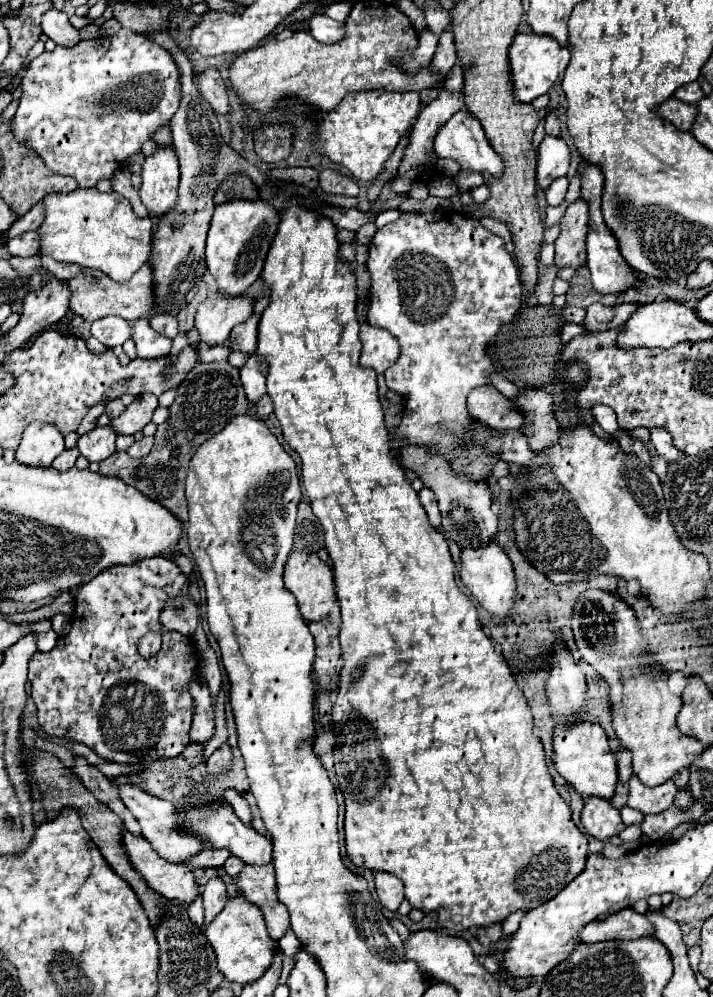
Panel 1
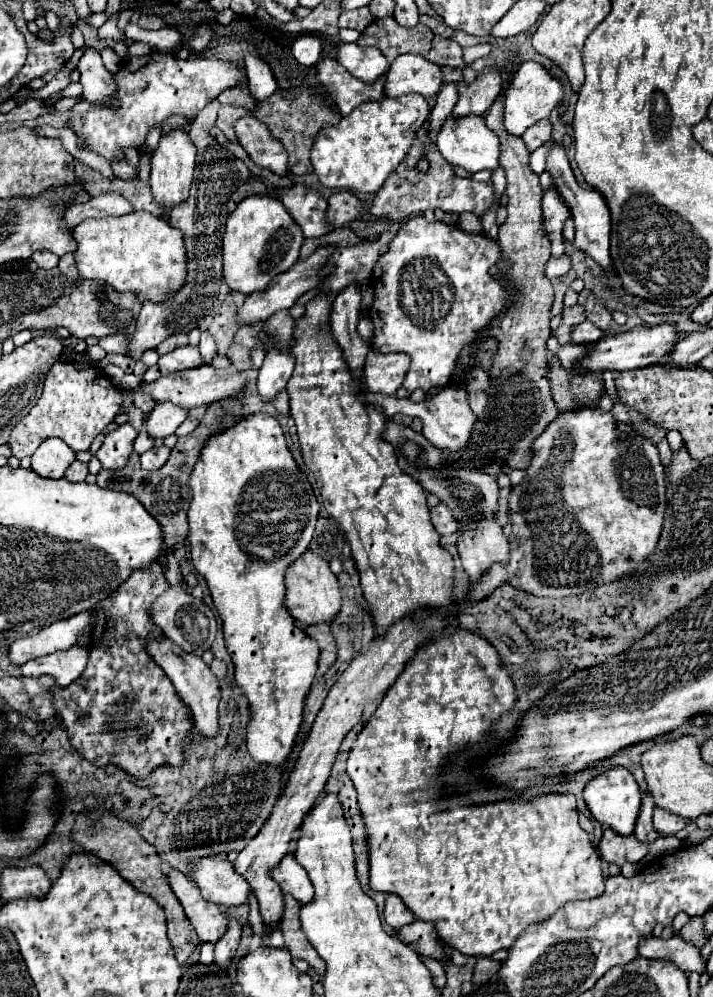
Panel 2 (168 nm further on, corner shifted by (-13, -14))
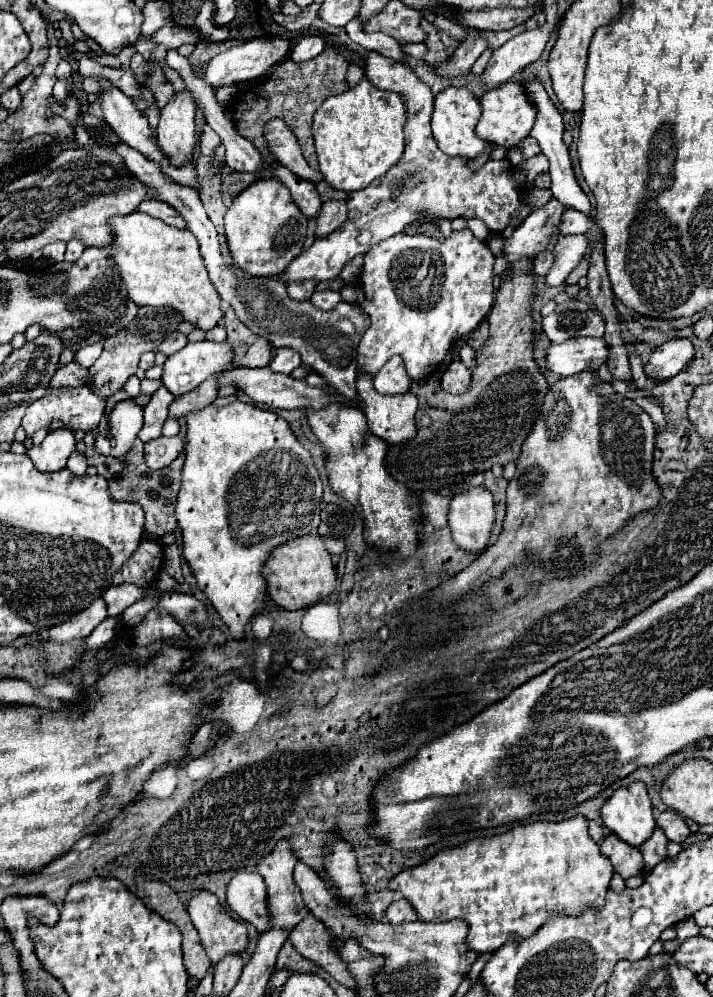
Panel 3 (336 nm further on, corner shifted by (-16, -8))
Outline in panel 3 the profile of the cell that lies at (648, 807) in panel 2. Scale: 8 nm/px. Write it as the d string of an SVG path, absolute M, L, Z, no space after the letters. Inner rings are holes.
M658 827L658 829L654 831L654 835L640 847L640 851L642 851L642 855L644 855L646 873L650 873L650 869L654 869L660 861L664 861L664 859L668 857L666 845L668 845L668 839L666 839L664 831Z

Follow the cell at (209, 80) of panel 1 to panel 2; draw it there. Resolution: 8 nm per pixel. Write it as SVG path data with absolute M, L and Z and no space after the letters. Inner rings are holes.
M253 114L240 118L234 124L236 137L247 155L265 169L277 175L287 175L287 153L279 141L275 141L269 129Z

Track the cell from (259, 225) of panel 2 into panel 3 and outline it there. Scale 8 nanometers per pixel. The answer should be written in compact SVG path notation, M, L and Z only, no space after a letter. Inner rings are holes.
M276 177L254 181L226 211L226 237L234 265L250 275L276 277L290 265L292 259L300 255L306 223L308 219L292 201L288 187L280 185Z

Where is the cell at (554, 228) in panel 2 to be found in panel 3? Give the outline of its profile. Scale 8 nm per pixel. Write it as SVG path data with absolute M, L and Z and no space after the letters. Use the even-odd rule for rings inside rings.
M550 199L544 207L538 207L536 213L528 215L528 219L504 241L502 255L506 261L514 263L524 257L532 259L542 251L552 251L560 235L558 225L562 211L564 205Z

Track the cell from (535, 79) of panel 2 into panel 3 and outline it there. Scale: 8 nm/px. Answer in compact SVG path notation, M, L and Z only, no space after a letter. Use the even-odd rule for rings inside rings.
M516 81L504 83L496 89L488 89L482 97L480 97L480 105L482 105L482 117L476 125L476 135L492 145L502 145L502 147L512 147L516 145L516 141L522 141L524 137L528 137L534 119L536 119L536 109L534 105L530 105L524 87Z

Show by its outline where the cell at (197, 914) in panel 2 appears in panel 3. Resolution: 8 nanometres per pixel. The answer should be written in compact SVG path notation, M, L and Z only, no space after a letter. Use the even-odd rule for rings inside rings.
M200 891L200 895L192 897L188 913L200 935L200 943L214 965L228 953L240 955L248 947L246 925L232 919L214 893Z

